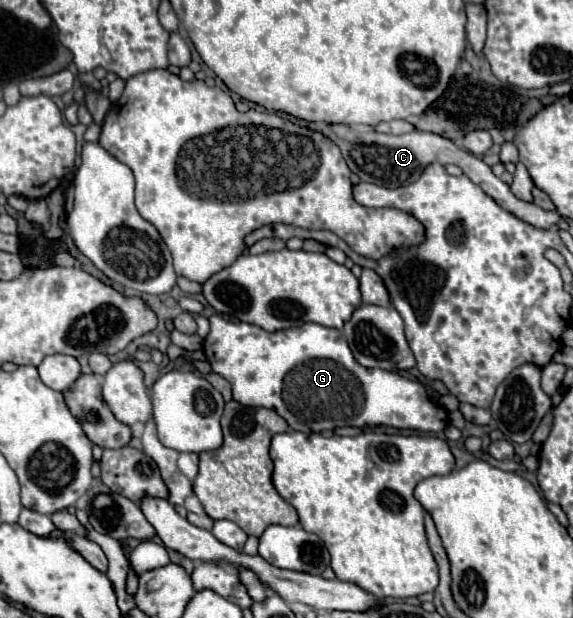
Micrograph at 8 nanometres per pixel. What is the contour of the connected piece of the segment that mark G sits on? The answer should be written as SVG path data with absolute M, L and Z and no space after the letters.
M212 315L210 317L210 333L204 339L204 353L212 365L212 371L222 375L226 381L230 381L232 385L232 393L234 393L234 401L246 405L246 407L266 407L266 409L274 409L282 419L286 419L286 423L294 429L294 431L304 431L304 433L320 433L326 429L336 429L336 427L376 427L376 425L384 425L384 427L394 427L394 429L412 429L412 431L422 431L422 433L440 433L444 431L444 427L448 425L446 413L436 407L428 395L426 389L412 381L406 379L398 373L392 371L384 371L384 369L366 369L362 365L358 365L358 361L354 361L354 355L350 353L350 347L346 345L346 339L342 337L342 333L338 329L330 329L318 323L306 323L300 327L290 327L284 331L276 331L276 333L268 333L256 325L248 325L248 323L232 323L232 321L224 321L220 315Z

